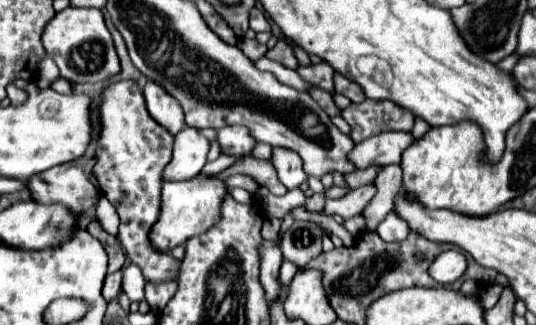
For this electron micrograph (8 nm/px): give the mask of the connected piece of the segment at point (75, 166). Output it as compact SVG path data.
M81 156L77 160L71 160L71 162L51 168L51 170L45 170L43 174L35 174L35 178L31 178L31 182L27 182L31 198L41 204L61 204L61 206L69 208L75 214L75 218L79 218L89 208L93 208L101 196L101 190L91 174L93 164L95 164L93 158Z

